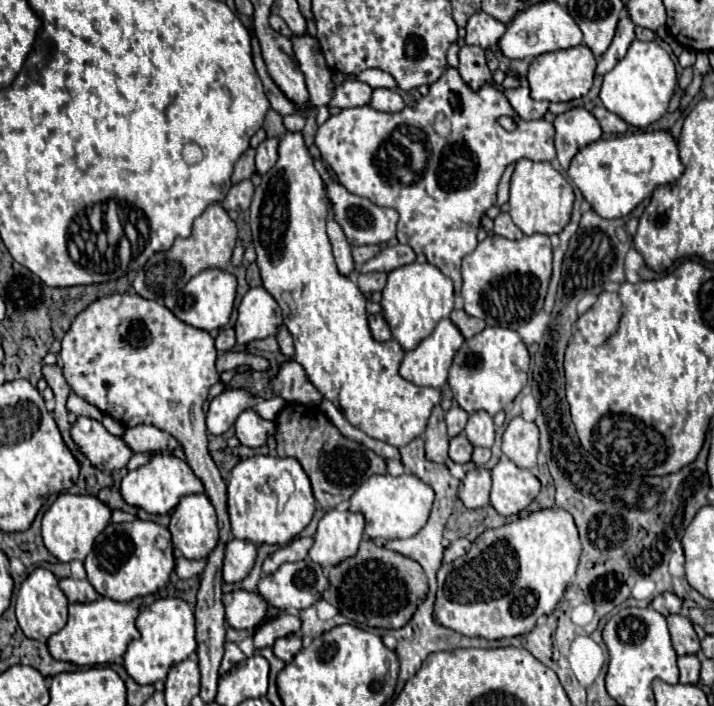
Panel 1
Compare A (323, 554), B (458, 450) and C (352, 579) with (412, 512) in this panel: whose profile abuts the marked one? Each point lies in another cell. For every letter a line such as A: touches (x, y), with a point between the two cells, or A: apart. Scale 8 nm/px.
A: touches (363, 517)
B: apart
C: touches (371, 537)

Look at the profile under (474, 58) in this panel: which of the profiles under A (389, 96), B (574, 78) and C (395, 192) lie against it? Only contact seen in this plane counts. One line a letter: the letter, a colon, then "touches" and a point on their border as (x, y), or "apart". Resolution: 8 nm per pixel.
A: apart
B: apart
C: touches (468, 83)

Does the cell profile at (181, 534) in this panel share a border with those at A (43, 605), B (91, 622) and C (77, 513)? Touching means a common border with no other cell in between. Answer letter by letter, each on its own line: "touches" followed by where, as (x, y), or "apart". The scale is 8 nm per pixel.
A: apart
B: apart
C: apart

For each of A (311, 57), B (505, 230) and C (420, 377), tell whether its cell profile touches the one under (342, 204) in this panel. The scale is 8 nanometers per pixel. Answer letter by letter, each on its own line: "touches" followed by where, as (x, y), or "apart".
A: apart
B: apart
C: apart

